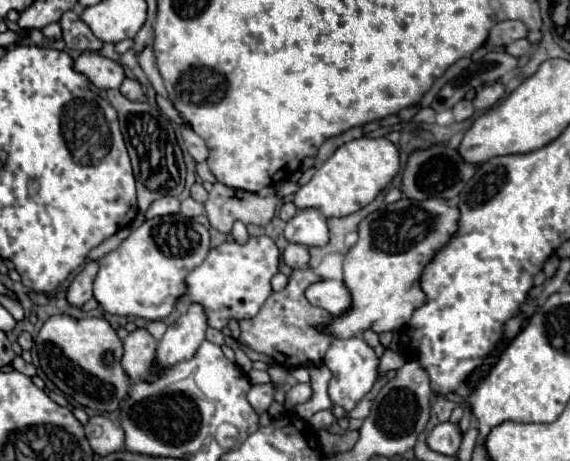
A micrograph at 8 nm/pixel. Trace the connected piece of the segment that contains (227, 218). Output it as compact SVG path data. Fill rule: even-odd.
M215 183L209 199L205 203L205 211L213 229L221 233L229 233L233 223L239 219L245 225L267 225L277 209L279 197L277 193L269 197L259 197L255 193L239 191Z

